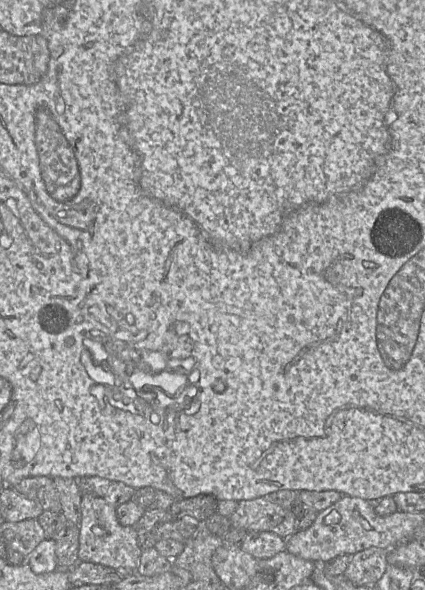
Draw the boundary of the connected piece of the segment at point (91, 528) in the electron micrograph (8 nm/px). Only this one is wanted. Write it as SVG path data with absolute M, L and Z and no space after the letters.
M82 494L81 519L78 527L79 561L100 564L127 574L137 571L142 550L138 545L136 527L121 525L113 505L94 494Z

